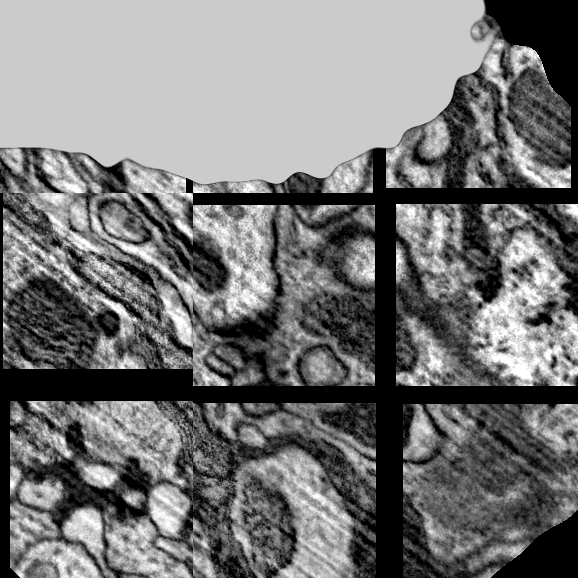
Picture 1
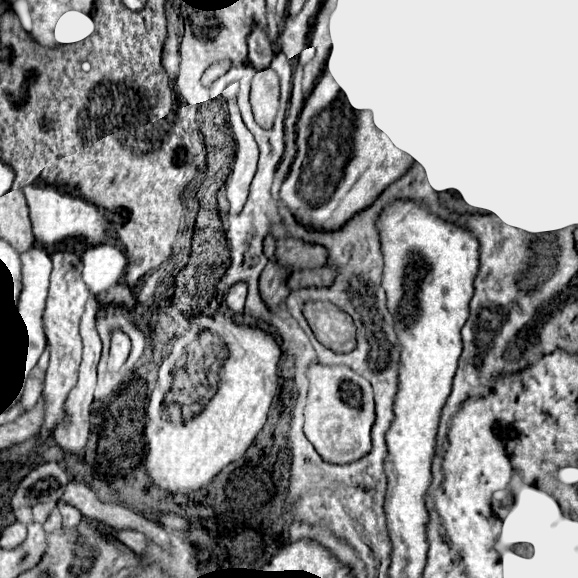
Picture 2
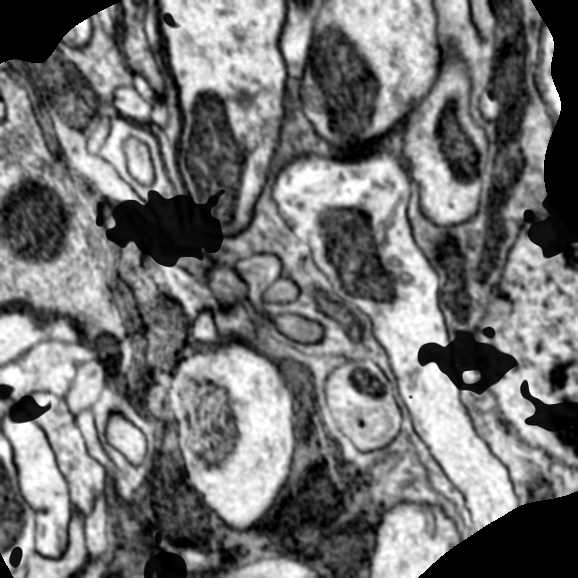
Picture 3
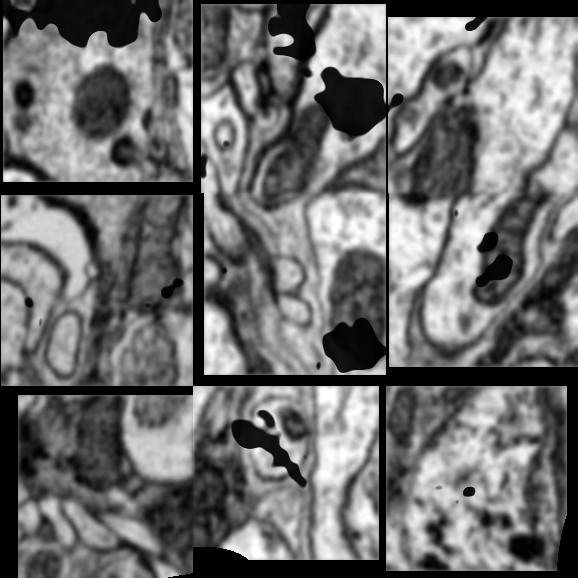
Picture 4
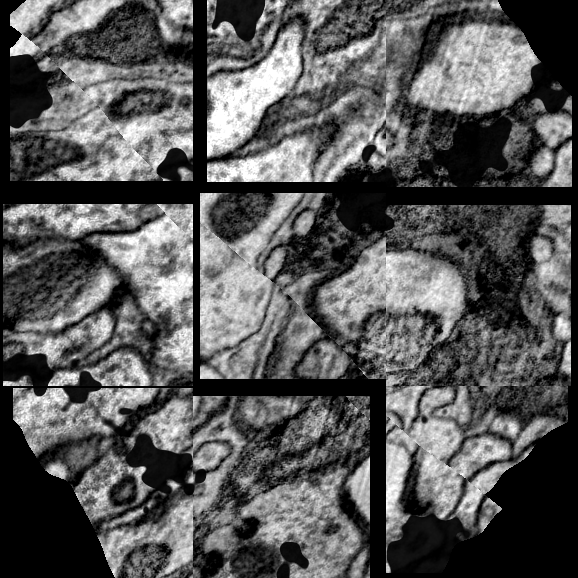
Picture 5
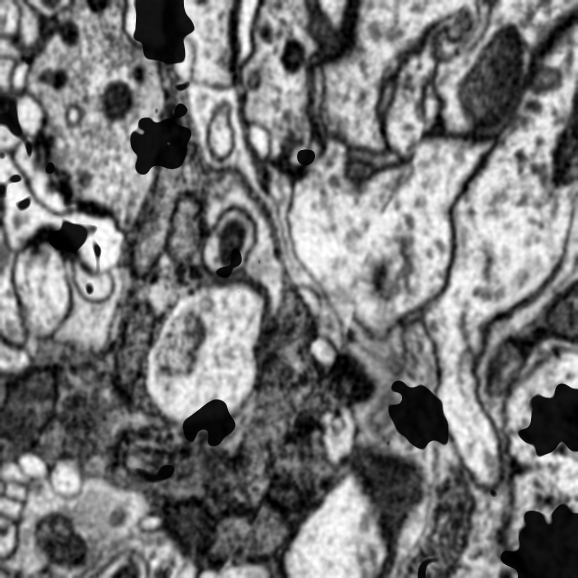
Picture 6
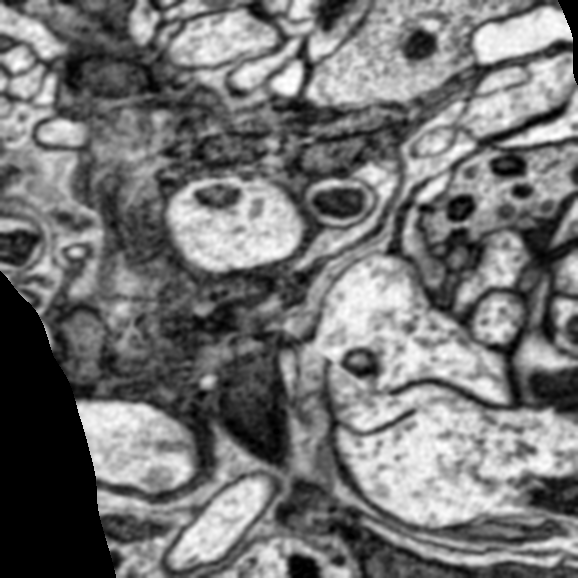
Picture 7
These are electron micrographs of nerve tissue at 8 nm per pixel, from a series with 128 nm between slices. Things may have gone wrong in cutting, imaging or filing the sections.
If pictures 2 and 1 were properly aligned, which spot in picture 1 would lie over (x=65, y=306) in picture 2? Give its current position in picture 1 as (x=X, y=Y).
(x=137, y=543)

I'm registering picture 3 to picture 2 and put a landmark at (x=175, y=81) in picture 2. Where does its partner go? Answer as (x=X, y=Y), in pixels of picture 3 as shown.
(x=67, y=165)

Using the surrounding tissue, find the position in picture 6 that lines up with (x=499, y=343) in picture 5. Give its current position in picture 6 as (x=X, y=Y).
(x=97, y=436)

